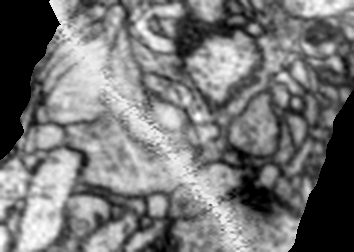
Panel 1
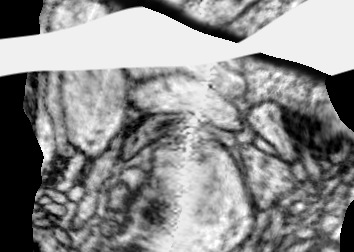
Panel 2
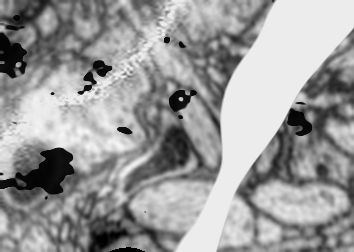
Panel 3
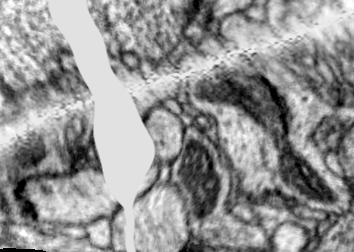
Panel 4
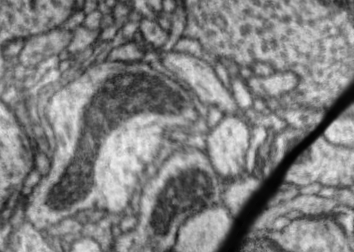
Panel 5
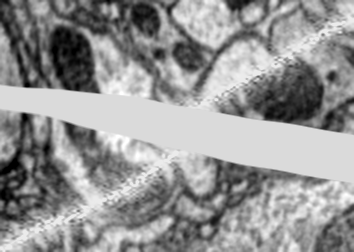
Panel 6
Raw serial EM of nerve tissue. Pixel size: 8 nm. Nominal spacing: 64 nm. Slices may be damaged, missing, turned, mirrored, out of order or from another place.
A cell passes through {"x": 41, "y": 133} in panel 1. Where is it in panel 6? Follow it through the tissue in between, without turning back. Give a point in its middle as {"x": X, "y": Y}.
{"x": 253, "y": 12}

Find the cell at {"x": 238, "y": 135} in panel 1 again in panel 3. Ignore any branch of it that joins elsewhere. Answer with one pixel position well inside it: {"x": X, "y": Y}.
{"x": 112, "y": 50}

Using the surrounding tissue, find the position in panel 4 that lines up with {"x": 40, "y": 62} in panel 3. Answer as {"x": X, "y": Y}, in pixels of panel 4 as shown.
{"x": 307, "y": 67}

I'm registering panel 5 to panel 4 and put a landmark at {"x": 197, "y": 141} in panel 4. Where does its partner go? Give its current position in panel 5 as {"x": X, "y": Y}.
{"x": 192, "y": 160}

